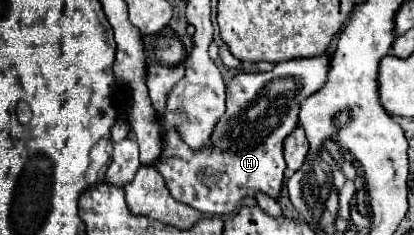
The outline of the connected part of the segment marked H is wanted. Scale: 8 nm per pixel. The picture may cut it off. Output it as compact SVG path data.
M332 53L308 59L276 63L268 73L238 73L226 83L226 113L214 129L214 149L194 153L170 131L164 135L160 161L154 165L164 177L170 195L204 213L234 213L240 199L258 191L278 197L282 191L286 161L282 143L298 127L298 107L326 83Z

